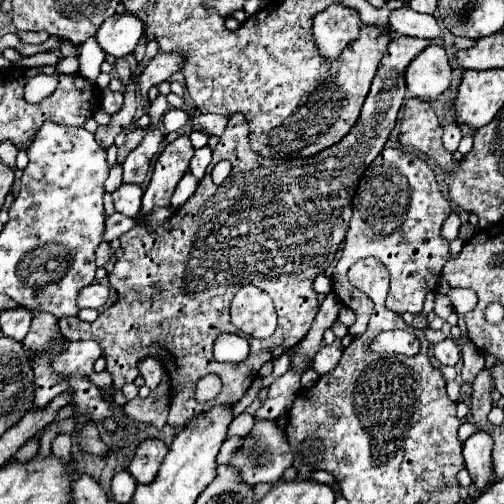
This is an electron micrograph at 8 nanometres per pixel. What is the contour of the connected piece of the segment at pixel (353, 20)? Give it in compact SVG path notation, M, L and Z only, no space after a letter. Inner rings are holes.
M331 5L325 13L313 19L313 35L323 57L339 57L345 45L357 39L359 33L359 13L351 7Z

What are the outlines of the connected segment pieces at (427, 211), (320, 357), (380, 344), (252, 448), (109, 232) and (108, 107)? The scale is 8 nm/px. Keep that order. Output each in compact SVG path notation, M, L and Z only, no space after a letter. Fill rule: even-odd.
M385 147L379 157L363 173L353 197L353 219L343 241L343 255L333 271L333 289L341 303L357 313L357 321L349 327L353 337L361 337L367 329L373 301L347 281L349 267L363 259L379 259L391 275L389 309L395 313L421 313L425 295L437 289L441 269L449 259L449 243L441 237L441 225L451 213L451 201L443 197L435 171L419 157L403 149Z
M335 339L331 345L323 343L321 349L315 353L315 357L311 361L311 367L315 369L317 375L325 375L325 373L335 369L335 365L341 359L341 355L343 355L343 345L341 345L339 339Z
M405 330L386 331L371 341L371 349L377 353L401 353L413 357L420 351L420 341Z
M257 421L251 435L245 437L245 447L233 455L229 463L237 465L245 481L253 485L267 481L275 485L283 471L291 467L291 461L291 447L283 429L279 429L273 421Z
M113 213L111 217L107 217L105 221L105 231L103 231L103 241L111 243L113 239L119 239L123 233L127 233L131 227L135 225L133 219L121 215L121 213Z
M105 89L105 91L103 91L101 109L103 109L105 113L113 115L113 113L117 113L117 111L121 109L121 105L123 105L123 93L115 93L115 91L111 91L111 89Z

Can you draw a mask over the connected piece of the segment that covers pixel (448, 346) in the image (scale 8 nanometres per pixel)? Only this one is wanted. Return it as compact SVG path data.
M445 339L445 341L435 345L433 355L435 355L435 359L441 365L457 365L457 361L459 361L459 347L457 347L457 343L453 339Z

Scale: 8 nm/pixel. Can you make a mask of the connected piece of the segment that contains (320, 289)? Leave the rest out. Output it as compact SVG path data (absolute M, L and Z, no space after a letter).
M319 274L313 281L313 287L318 294L328 295L332 291L331 280L325 274Z

